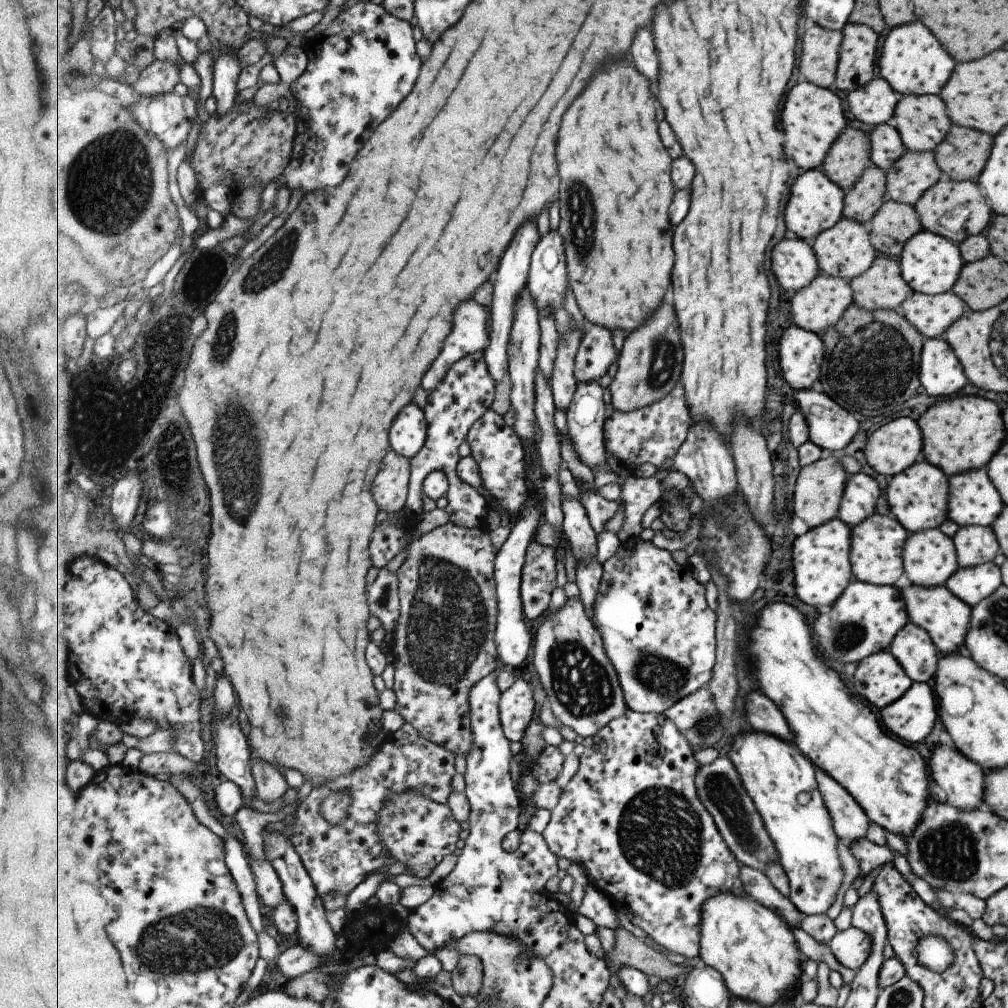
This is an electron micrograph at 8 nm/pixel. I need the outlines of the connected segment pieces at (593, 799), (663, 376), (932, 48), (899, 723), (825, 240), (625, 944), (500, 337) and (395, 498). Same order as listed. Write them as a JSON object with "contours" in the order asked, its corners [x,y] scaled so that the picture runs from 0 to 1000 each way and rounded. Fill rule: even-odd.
{"contours":[[[[624,704],[614,712],[606,715],[604,719],[597,722],[594,728],[588,732],[588,740],[581,742],[576,748],[573,766],[566,772],[561,780],[556,797],[548,804],[547,815],[538,825],[544,838],[554,851],[562,851],[565,855],[578,859],[582,875],[592,883],[601,887],[609,896],[610,901],[618,904],[627,917],[636,921],[642,929],[646,930],[660,941],[676,946],[682,950],[694,948],[696,942],[696,911],[698,897],[707,891],[711,885],[728,885],[729,888],[740,887],[738,885],[738,875],[734,871],[735,855],[724,842],[720,832],[717,831],[716,824],[712,822],[708,809],[697,798],[693,792],[692,777],[690,770],[696,761],[687,738],[682,731],[673,723],[673,720],[661,709],[661,707],[635,707]]],[[[658,300],[658,308],[646,315],[646,319],[634,322],[620,331],[619,341],[613,355],[613,367],[604,382],[609,407],[626,409],[659,396],[676,379],[678,369],[678,339],[676,325],[666,300]]],[[[911,20],[883,28],[872,48],[872,75],[892,94],[931,94],[947,62]]],[[[905,677],[890,693],[873,704],[878,724],[893,735],[914,736],[930,712],[927,687],[919,678]]],[[[835,216],[823,227],[813,231],[806,241],[814,268],[819,273],[834,275],[841,279],[862,267],[868,254],[868,248],[864,246],[866,241],[863,234],[860,234],[860,228],[847,217]]],[[[617,920],[610,924],[610,928],[610,939],[602,946],[602,952],[599,952],[606,964],[604,980],[608,980],[608,983],[614,984],[616,974],[613,970],[613,962],[618,959],[630,959],[645,968],[656,969],[659,972],[671,970],[674,973],[688,961],[669,956],[660,946],[642,938],[638,932],[628,929]]],[[[521,220],[519,228],[515,228],[515,236],[511,236],[511,240],[507,240],[507,248],[503,248],[503,252],[499,254],[497,266],[495,266],[495,276],[493,276],[495,280],[491,282],[491,286],[493,286],[491,288],[491,300],[489,300],[489,304],[487,304],[489,308],[486,310],[488,317],[486,337],[483,345],[481,345],[482,358],[493,381],[505,373],[504,345],[510,320],[511,301],[524,282],[528,254],[537,237],[538,234],[535,232],[533,220]]],[[[390,446],[384,450],[384,458],[380,458],[380,466],[372,476],[372,496],[385,510],[402,506],[407,489],[408,465],[407,454]]]]}

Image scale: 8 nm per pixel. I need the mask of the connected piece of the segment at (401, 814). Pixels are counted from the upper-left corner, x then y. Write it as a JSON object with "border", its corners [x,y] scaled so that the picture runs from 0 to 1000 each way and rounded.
{"border":[[[415,785],[388,788],[385,797],[377,805],[376,823],[388,852],[403,857],[406,861],[404,867],[417,871],[424,871],[441,849],[458,839],[455,833],[457,817],[445,799],[433,797]]]}

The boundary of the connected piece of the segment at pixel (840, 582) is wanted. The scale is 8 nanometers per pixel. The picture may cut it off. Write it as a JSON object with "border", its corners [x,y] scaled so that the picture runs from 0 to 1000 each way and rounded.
{"border":[[[831,513],[802,526],[791,533],[787,541],[787,565],[791,591],[805,601],[824,601],[843,579],[844,523]]]}

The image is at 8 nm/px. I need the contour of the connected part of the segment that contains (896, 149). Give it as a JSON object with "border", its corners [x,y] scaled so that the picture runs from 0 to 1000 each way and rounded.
{"border":[[[883,121],[871,123],[861,132],[864,140],[864,161],[878,171],[898,150],[892,132]]]}

